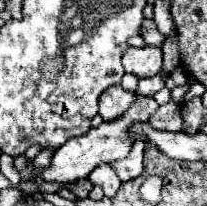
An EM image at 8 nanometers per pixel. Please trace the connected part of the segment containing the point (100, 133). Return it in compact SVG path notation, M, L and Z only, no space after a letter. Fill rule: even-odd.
M136 96L136 100L130 104L130 108L116 120L112 122L102 122L98 128L92 128L88 134L84 136L76 136L76 138L70 138L64 146L60 146L54 156L52 156L52 162L46 170L40 172L40 176L44 178L44 182L58 182L58 184L66 184L66 182L76 182L80 178L88 178L88 174L98 168L100 164L112 164L120 158L126 158L132 144L134 144L134 138L130 134L130 126L134 124L142 124L142 122L148 122L150 116L158 110L158 104L154 98L148 98L148 96Z

